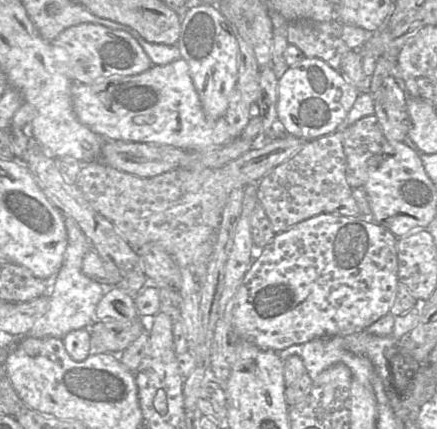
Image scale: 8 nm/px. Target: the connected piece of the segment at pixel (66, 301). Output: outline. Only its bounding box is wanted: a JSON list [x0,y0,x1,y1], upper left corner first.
[25,217,114,340]

